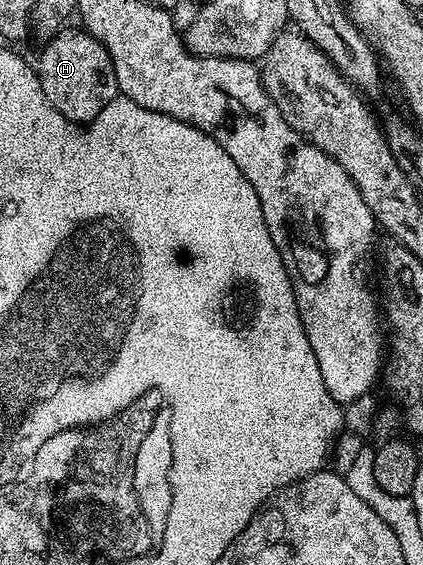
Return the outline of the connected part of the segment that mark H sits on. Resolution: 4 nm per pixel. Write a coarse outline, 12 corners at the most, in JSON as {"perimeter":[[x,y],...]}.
{"perimeter":[[78,26],[41,45],[48,102],[75,124],[119,95],[108,50]]}

